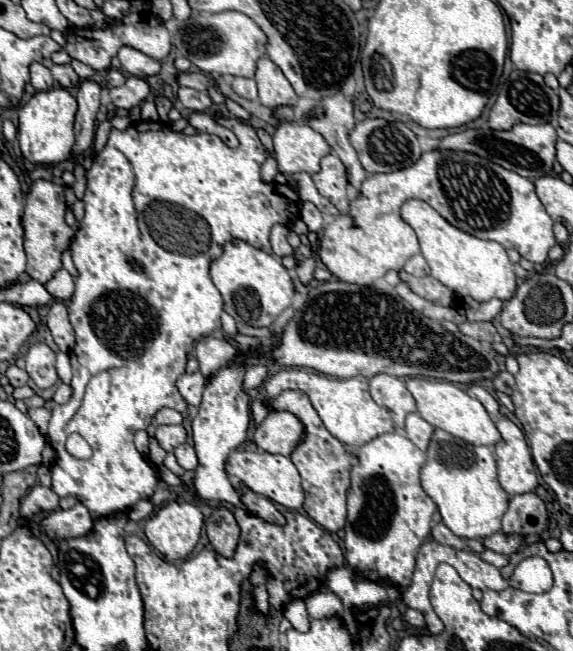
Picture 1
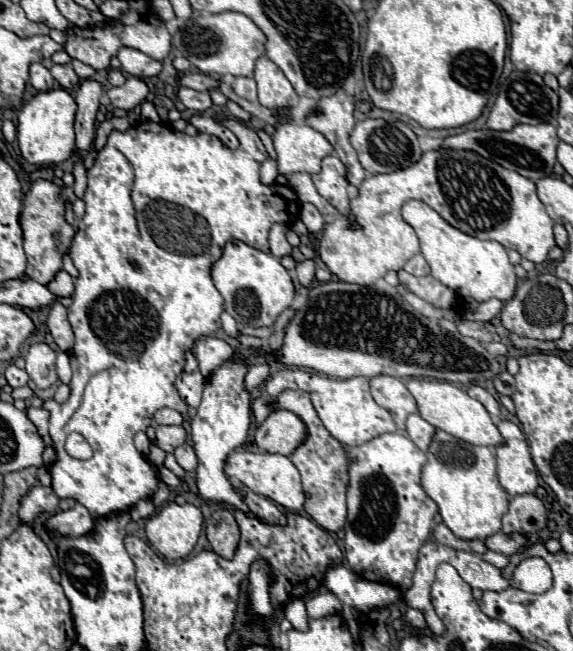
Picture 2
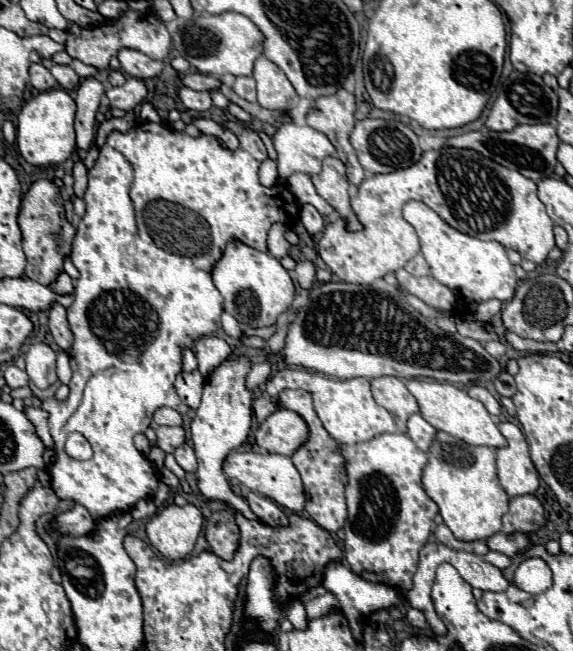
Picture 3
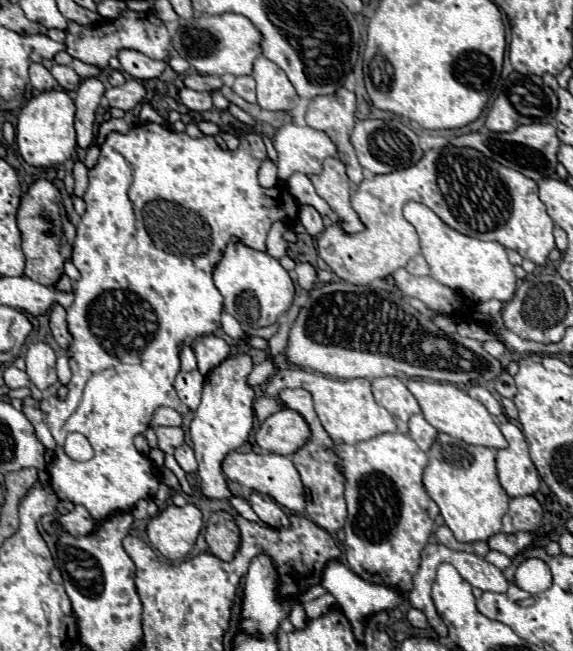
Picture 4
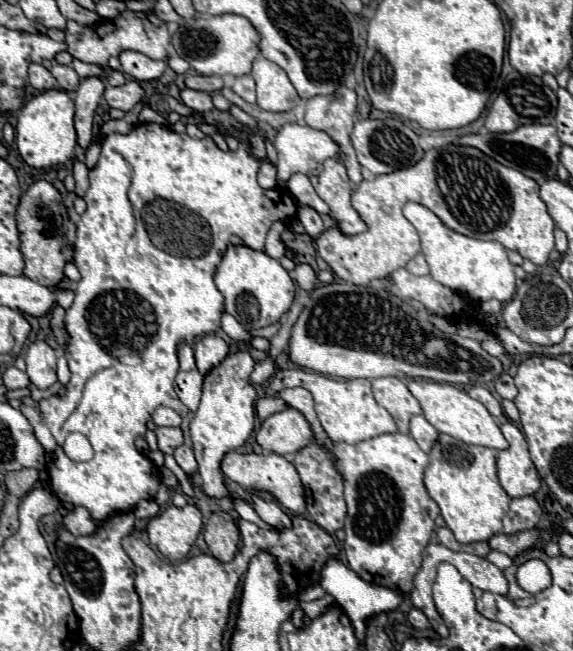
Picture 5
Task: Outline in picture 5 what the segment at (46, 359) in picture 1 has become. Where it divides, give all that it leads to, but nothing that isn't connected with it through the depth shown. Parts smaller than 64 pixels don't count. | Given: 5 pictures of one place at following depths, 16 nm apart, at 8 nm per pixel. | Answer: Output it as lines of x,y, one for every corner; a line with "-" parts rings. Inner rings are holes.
46,342
30,344
24,360
26,360
26,372
34,386
46,390
56,382
56,354

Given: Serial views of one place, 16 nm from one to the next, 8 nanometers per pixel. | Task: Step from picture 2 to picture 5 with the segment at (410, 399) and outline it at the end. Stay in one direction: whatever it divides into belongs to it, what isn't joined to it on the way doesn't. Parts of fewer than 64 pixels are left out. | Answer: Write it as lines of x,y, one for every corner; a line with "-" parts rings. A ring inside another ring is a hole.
390,376
374,378
372,380
372,392
374,392
376,402
392,414
398,430
402,434
408,434
410,416
420,414
422,408
418,404
418,400
410,394
406,384
398,378
390,378

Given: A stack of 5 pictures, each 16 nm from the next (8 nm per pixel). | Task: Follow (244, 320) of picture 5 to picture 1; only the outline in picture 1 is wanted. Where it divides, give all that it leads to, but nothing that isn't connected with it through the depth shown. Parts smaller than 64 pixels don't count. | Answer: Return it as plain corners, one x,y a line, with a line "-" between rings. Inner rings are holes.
244,240
224,244
222,256
210,264
210,276
224,298
224,310
248,326
270,326
274,318
292,304
294,286
282,262

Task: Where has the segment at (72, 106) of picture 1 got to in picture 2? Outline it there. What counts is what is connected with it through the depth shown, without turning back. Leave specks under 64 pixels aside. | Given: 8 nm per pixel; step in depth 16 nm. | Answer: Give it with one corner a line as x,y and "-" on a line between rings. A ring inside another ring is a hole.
64,88
38,92
18,112
18,146
22,156
36,166
52,166
68,160
74,148
76,100

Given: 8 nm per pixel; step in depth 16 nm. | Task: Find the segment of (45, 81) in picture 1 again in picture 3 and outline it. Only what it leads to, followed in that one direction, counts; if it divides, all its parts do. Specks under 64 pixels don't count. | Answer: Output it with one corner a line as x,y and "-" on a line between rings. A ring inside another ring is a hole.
30,64
30,84
36,90
52,90
56,86
56,80
42,64

